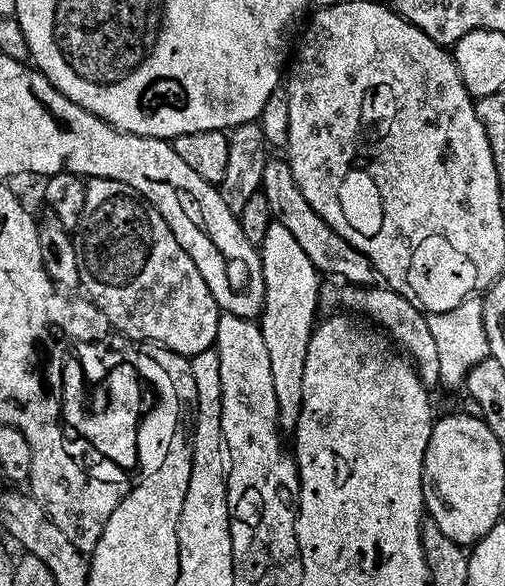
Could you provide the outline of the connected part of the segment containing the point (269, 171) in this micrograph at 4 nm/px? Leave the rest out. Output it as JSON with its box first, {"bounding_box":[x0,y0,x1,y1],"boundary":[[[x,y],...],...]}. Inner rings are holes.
{"bounding_box":[262,158,376,287],"boundary":[[[272,158],[265,165],[262,193],[268,199],[274,222],[285,225],[289,233],[297,240],[297,245],[305,249],[309,261],[324,276],[332,275],[332,280],[346,281],[353,287],[371,287],[376,282],[375,267],[349,241],[341,238],[323,218],[305,201],[305,193],[297,185],[297,177],[293,177],[291,164],[282,158]],[[280,159],[280,160],[279,160]]]}

